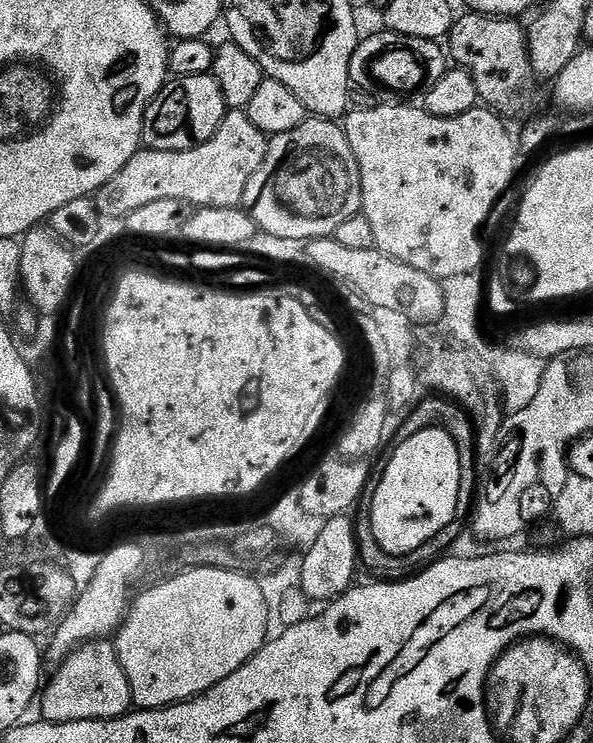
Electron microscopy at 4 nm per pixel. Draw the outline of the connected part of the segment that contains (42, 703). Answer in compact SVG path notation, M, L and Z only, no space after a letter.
M107 639L89 640L87 644L72 649L53 672L56 673L53 674L52 681L43 685L42 695L38 700L38 709L44 715L41 717L49 724L69 724L79 720L117 720L120 716L127 716L133 707L130 682L120 665L116 645Z

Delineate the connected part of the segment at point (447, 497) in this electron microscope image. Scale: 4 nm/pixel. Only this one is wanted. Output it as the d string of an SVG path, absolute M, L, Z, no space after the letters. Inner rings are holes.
M440 427L424 429L421 433L407 439L402 446L398 446L393 452L393 457L388 460L385 472L373 491L376 493L372 496L370 521L378 546L388 555L404 557L412 551L417 551L426 542L444 534L444 531L456 520L459 481L458 446L445 429Z

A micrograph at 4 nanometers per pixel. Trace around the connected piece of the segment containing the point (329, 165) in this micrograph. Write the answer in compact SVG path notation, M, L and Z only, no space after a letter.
M309 118L295 130L268 141L268 153L246 186L243 207L257 229L299 242L335 237L346 218L362 212L362 178L343 127L327 118Z

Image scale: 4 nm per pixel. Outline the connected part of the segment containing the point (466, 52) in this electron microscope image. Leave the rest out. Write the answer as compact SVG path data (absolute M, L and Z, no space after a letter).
M470 11L463 15L457 24L455 21L451 25L446 37L451 63L472 75L480 99L487 107L500 114L522 111L528 104L527 88L534 81L525 25L519 19L507 16L484 16L481 12Z

